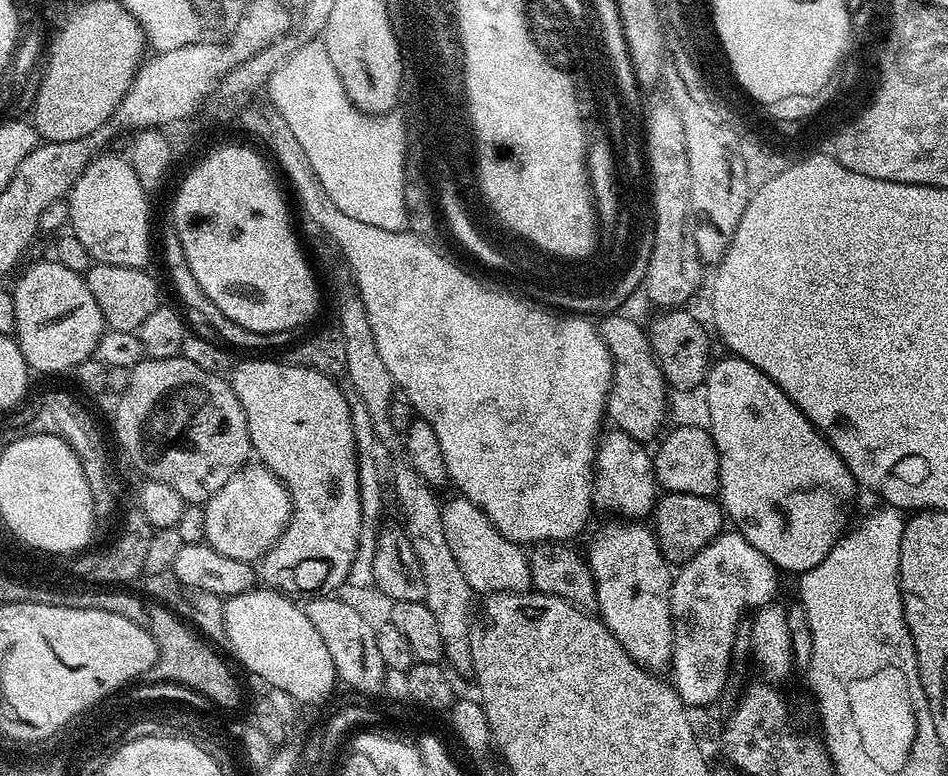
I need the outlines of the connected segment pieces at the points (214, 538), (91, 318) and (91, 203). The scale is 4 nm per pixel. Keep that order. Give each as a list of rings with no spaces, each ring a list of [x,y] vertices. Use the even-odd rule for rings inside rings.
[[[252,475],[234,478],[199,501],[200,516],[203,518],[200,543],[210,546],[210,550],[218,550],[218,554],[255,557],[276,535],[281,524],[281,497],[263,475]]]
[[[52,258],[40,260],[21,274],[11,293],[16,319],[14,339],[20,346],[20,353],[33,369],[41,368],[44,372],[52,372],[55,368],[71,369],[79,360],[89,359],[99,349],[106,325],[102,310],[98,310],[98,302],[94,302],[94,294],[90,294],[88,281],[81,273],[66,270],[66,266],[57,264]]]
[[[101,154],[89,162],[85,168],[85,172],[74,182],[74,186],[66,197],[69,206],[69,220],[71,235],[78,238],[78,242],[82,242],[82,246],[86,246],[86,250],[90,250],[93,261],[102,264],[113,264],[114,266],[130,266],[131,268],[147,269],[148,259],[152,256],[152,224],[148,221],[148,200],[149,193],[145,192],[144,188],[138,182],[138,174],[134,174],[131,163],[127,159],[124,160],[120,156],[108,156],[109,154]]]

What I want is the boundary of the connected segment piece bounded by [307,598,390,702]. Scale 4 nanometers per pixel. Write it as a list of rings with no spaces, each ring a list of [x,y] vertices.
[[[320,598],[313,608],[307,609],[314,630],[326,642],[330,654],[334,654],[334,666],[338,666],[341,685],[353,692],[353,697],[364,702],[379,702],[388,692],[390,673],[382,654],[378,651],[378,628],[372,625],[358,609],[344,600]]]

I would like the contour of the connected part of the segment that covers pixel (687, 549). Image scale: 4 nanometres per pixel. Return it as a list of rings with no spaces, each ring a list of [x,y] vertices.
[[[668,494],[663,497],[656,511],[656,518],[650,525],[650,539],[656,545],[656,552],[659,554],[660,561],[664,569],[670,574],[683,574],[689,568],[694,566],[694,562],[698,562],[698,558],[702,558],[702,554],[706,554],[711,550],[713,544],[725,535],[726,517],[724,508],[720,504],[719,499],[715,495],[709,494]]]

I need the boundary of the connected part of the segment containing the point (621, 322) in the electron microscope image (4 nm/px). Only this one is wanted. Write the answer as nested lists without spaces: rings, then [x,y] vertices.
[[[608,316],[604,321],[599,321],[598,326],[602,334],[608,336],[608,341],[612,344],[618,361],[618,383],[615,385],[612,401],[612,424],[620,431],[617,433],[621,437],[633,440],[636,444],[655,445],[656,441],[662,439],[670,431],[677,419],[676,404],[672,401],[674,389],[670,376],[666,374],[664,363],[660,361],[660,353],[657,352],[655,343],[646,335],[642,324],[640,328],[639,322],[631,320],[628,316]]]

